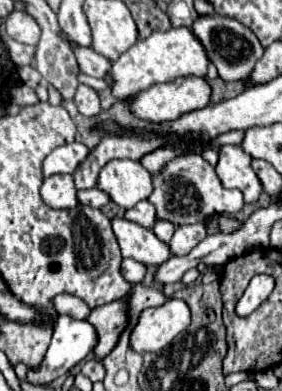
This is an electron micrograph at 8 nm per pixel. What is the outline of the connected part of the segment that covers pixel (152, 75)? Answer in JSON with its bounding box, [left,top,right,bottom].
[111,27,209,103]

